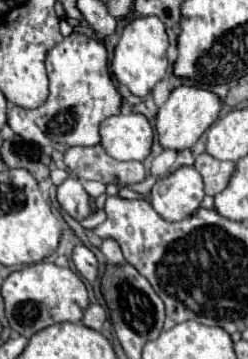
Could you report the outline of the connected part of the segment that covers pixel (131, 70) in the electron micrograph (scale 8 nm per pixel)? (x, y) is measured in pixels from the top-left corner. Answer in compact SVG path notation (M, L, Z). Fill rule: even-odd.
M157 16L135 18L121 32L121 38L115 46L111 70L117 76L117 80L121 84L125 84L135 96L147 96L153 90L153 86L159 80L163 80L163 76L169 68L167 48L169 48L169 38L165 32L165 24Z

